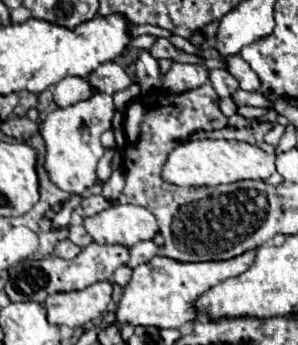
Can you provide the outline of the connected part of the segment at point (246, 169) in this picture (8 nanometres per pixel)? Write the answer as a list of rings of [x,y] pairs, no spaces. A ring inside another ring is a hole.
[[[196,139],[178,145],[168,155],[168,161],[162,169],[162,177],[168,183],[180,187],[192,187],[192,185],[222,185],[242,179],[266,181],[274,171],[276,171],[274,155],[268,155],[258,145],[250,145],[244,141],[226,141],[226,139]]]

